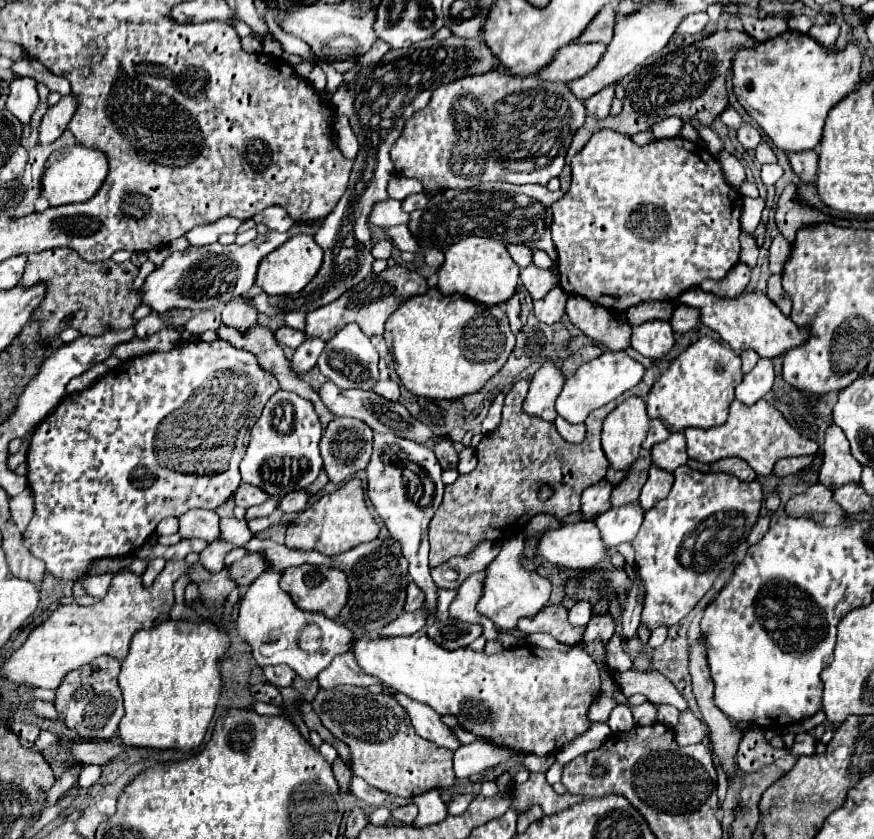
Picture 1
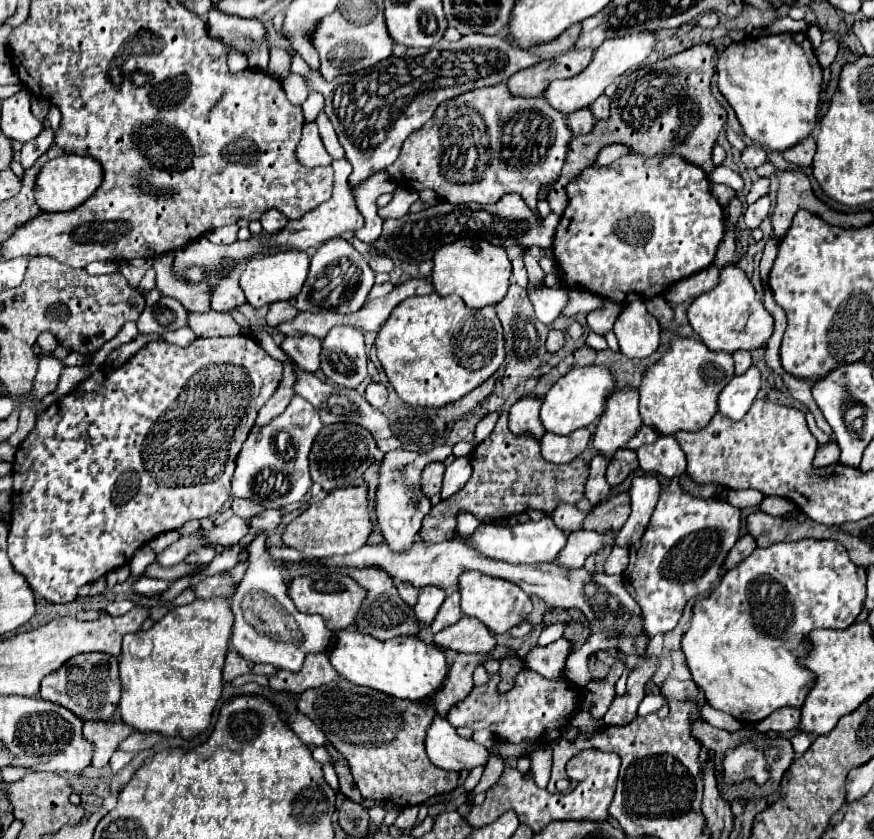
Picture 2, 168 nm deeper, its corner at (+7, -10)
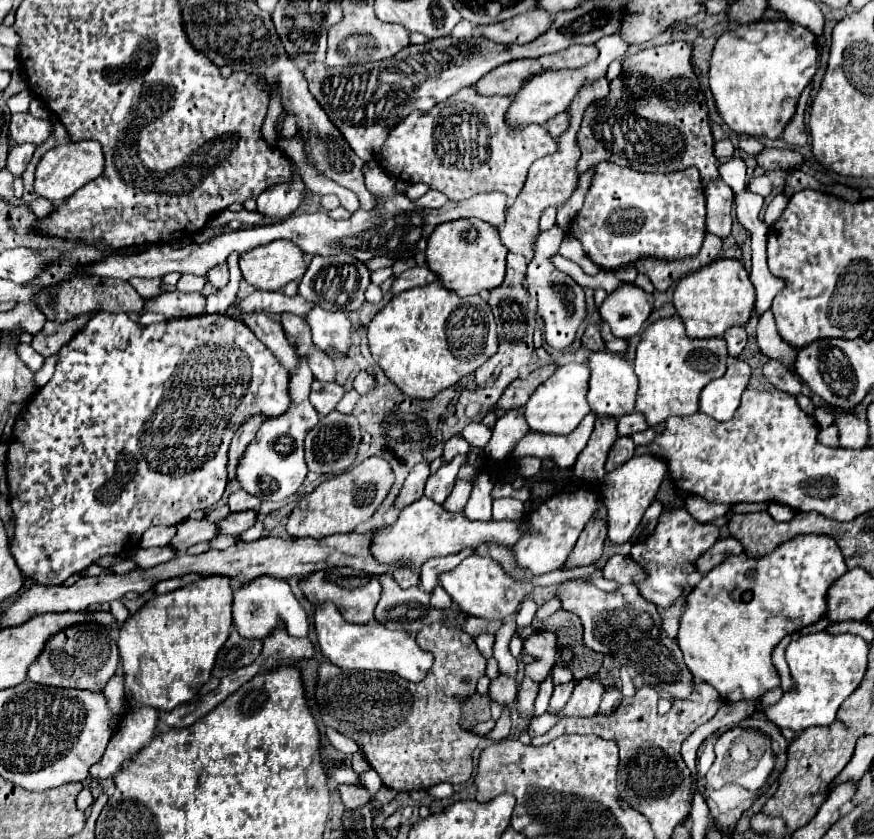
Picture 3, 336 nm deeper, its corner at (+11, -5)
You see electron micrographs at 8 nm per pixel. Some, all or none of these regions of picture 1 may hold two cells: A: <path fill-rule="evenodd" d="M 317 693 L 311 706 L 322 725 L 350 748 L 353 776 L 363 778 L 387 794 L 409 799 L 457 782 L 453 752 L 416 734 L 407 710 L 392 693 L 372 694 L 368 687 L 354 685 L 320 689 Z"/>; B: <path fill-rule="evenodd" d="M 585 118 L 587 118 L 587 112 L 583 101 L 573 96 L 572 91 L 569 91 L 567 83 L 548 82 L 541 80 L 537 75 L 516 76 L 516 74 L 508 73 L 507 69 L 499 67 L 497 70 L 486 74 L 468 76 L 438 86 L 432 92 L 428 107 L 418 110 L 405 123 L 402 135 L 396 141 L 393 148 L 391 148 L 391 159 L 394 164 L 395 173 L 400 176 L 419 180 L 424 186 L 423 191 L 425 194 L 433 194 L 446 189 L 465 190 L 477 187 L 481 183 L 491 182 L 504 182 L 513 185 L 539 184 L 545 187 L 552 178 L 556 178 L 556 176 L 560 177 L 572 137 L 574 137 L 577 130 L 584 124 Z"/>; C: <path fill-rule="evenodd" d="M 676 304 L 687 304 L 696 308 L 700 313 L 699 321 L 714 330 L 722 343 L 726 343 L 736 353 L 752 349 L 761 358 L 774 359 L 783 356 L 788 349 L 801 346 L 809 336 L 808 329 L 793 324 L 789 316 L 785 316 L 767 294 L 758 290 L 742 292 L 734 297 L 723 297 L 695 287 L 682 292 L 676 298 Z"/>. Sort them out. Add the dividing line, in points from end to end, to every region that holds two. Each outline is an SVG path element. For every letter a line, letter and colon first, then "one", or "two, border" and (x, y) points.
A: one
B: one
C: one

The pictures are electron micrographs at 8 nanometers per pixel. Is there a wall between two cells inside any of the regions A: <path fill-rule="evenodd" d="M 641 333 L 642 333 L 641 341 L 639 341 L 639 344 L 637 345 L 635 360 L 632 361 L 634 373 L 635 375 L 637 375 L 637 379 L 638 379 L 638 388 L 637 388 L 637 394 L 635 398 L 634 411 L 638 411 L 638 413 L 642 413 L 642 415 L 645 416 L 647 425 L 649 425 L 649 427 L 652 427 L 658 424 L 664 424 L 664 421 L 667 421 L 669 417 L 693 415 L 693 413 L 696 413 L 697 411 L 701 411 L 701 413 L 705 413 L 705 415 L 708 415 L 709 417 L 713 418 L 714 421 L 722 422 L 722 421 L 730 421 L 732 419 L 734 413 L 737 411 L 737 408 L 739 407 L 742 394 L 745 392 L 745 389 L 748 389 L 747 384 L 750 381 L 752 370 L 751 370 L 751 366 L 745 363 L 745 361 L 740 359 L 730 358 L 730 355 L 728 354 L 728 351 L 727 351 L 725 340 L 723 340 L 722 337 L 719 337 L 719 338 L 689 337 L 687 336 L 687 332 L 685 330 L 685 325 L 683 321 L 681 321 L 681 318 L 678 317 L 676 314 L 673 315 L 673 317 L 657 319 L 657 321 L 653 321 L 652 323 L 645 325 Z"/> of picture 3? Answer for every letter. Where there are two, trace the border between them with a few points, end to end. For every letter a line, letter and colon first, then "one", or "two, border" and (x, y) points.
A: two, border (731, 359), (724, 372), (717, 378), (713, 378), (700, 391), (698, 398), (699, 410)

